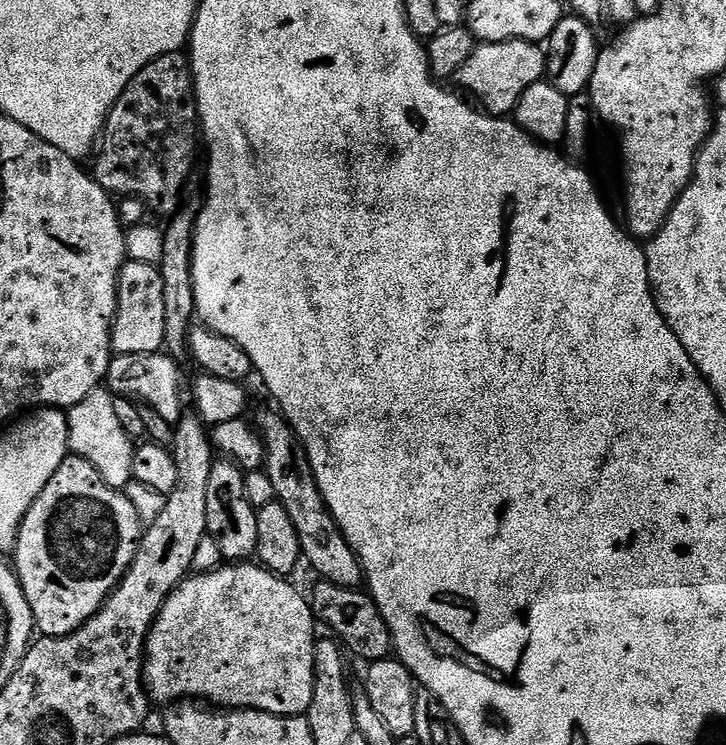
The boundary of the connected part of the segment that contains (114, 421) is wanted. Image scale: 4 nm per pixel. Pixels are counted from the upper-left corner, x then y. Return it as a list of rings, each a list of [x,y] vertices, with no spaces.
[[[107,387],[95,388],[82,402],[78,402],[67,409],[68,417],[68,447],[71,455],[86,458],[98,474],[111,488],[127,489],[132,481],[134,470],[134,447],[133,437],[122,430],[122,422],[118,422],[118,414],[114,414],[114,396]]]

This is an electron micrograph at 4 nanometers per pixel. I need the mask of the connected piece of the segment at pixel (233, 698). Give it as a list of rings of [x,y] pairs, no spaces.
[[[228,562],[210,572],[189,575],[166,598],[148,635],[144,683],[149,697],[163,706],[195,698],[224,710],[304,716],[316,681],[314,650],[318,620],[309,597],[305,593],[303,596],[292,582],[256,562]]]

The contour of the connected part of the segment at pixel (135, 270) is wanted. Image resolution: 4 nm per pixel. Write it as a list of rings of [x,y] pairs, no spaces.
[[[125,259],[118,278],[116,320],[112,323],[112,351],[116,356],[151,356],[164,348],[166,301],[159,267],[150,262]]]

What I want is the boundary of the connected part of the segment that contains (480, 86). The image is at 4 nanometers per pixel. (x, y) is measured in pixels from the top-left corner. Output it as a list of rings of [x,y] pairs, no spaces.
[[[507,40],[489,44],[480,42],[477,43],[474,54],[470,54],[466,66],[458,70],[454,80],[465,88],[463,91],[469,97],[477,96],[484,103],[481,105],[488,115],[504,118],[515,113],[522,94],[526,94],[530,86],[545,79],[547,66],[545,49],[535,40]]]

